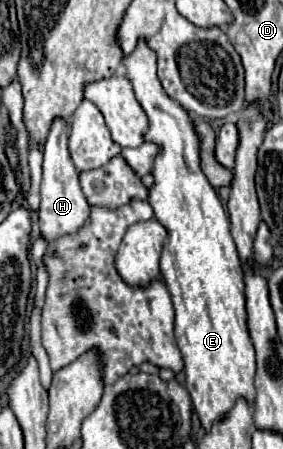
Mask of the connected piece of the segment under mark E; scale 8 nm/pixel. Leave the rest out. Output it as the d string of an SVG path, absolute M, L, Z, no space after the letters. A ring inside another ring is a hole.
M140 40L134 52L126 54L122 62L136 100L150 122L144 138L160 146L154 160L154 186L150 188L148 202L154 208L156 220L168 232L160 272L174 304L174 332L184 358L186 388L208 432L240 396L254 404L254 346L246 328L242 264L230 236L230 220L224 206L200 170L200 136L194 120L164 92L156 76L154 50Z

